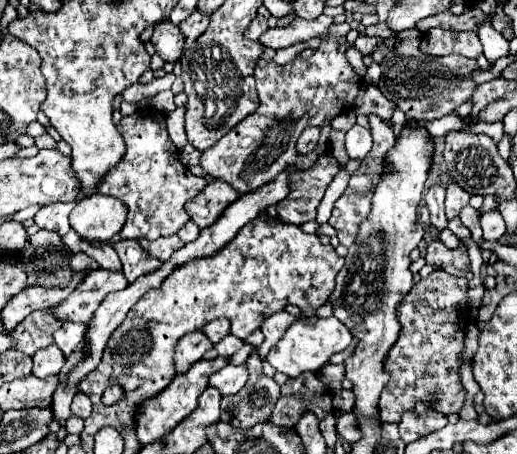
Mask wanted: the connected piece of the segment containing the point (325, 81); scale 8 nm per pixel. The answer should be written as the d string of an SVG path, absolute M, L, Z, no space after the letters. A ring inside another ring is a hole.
M333 23L329 27L329 31L321 37L319 47L307 59L295 59L295 61L289 61L285 65L277 65L275 61L259 59L257 65L255 65L255 83L257 83L257 93L259 93L259 107L257 107L255 113L247 115L241 123L237 123L237 127L233 127L227 135L223 135L213 147L203 151L203 155L201 155L203 171L207 175L211 175L213 179L221 179L221 181L229 183L235 191L239 191L243 195L243 193L257 191L259 187L275 181L275 177L279 173L283 173L285 169L289 169L289 167L295 167L295 169L313 167L317 157L323 155L329 147L329 133L331 133L329 123L331 123L331 119L335 119L339 113L347 111L353 105L353 101L357 97L357 91L363 85L363 79L353 71L345 53L339 51L339 39L343 35L347 35L349 29L351 29L349 23L341 23L341 25ZM307 125L321 127L323 129L321 139L319 139L317 149L313 153L297 155L295 143L297 143L297 137L303 133L303 129Z

